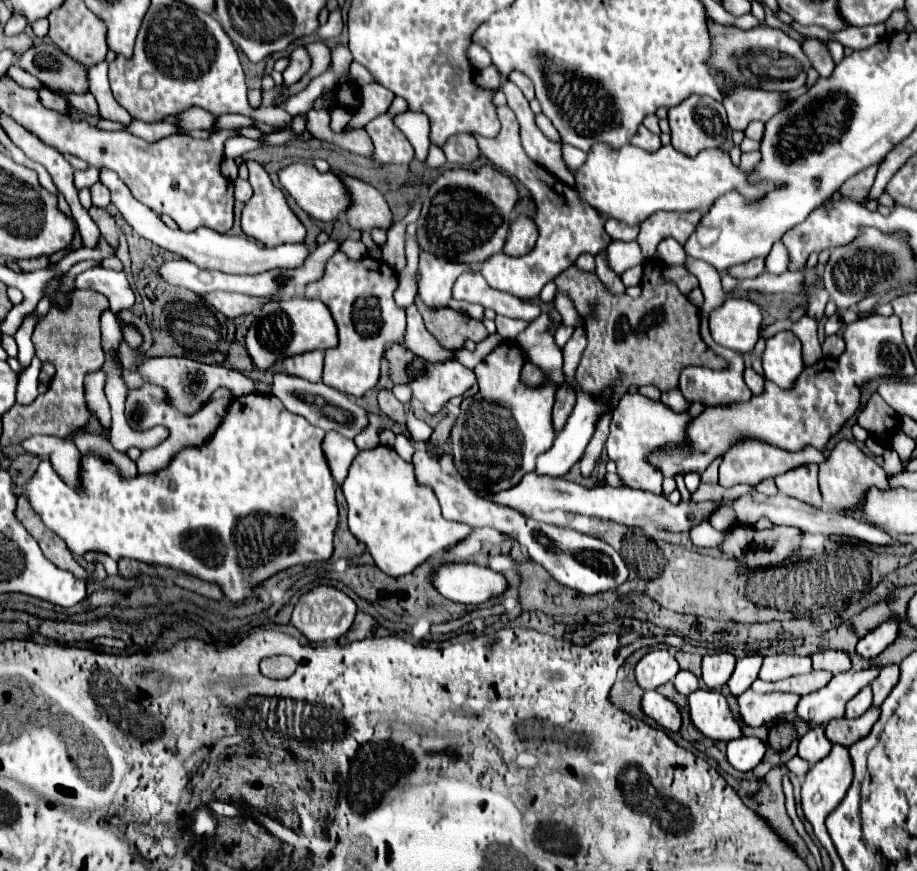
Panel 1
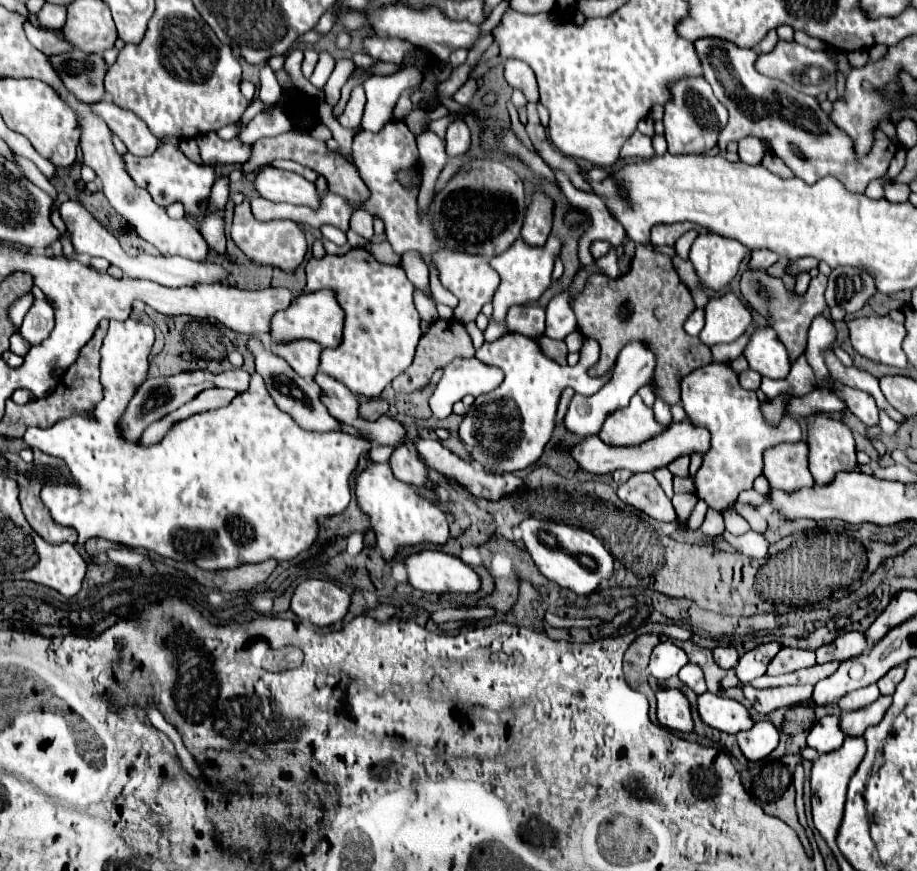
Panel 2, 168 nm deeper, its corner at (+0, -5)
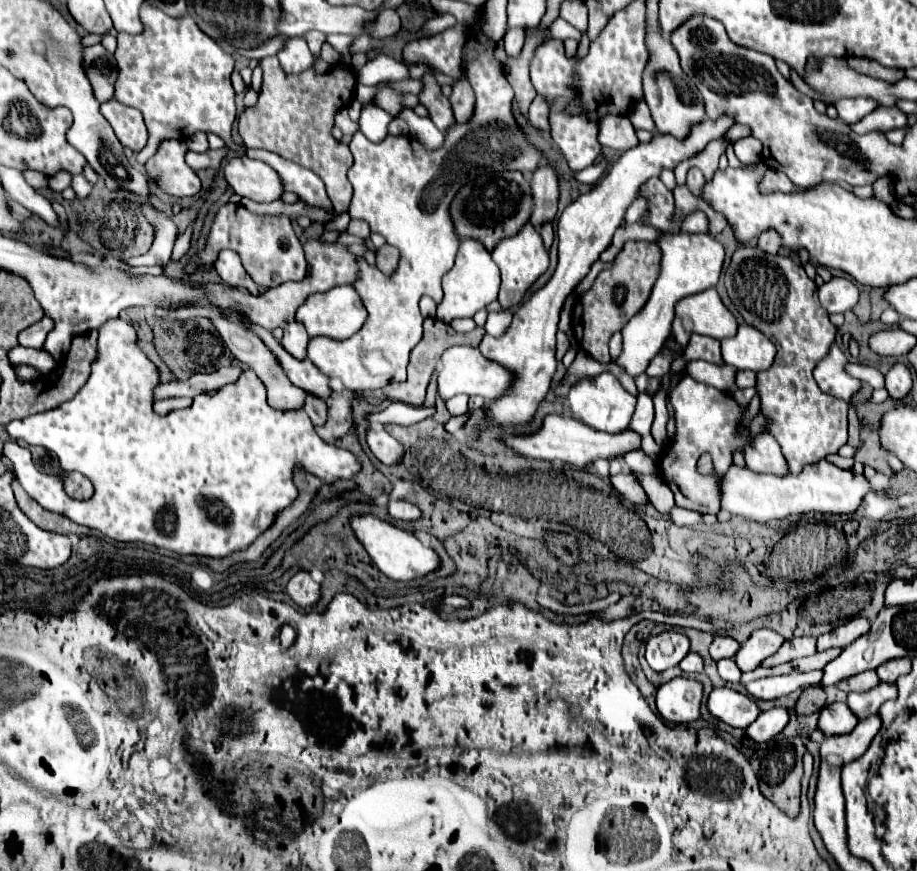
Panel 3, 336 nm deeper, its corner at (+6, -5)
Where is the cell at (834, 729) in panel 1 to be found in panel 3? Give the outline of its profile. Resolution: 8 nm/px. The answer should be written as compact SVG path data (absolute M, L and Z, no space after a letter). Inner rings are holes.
M879 683L875 689L871 689L867 693L849 693L847 705L849 705L849 709L853 709L855 717L865 719L865 717L875 715L885 701L895 699L895 697L897 697L897 687L895 685Z

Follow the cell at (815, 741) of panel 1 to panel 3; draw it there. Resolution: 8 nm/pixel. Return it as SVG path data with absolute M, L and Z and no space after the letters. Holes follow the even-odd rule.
M831 703L825 705L825 709L821 709L817 727L825 737L833 737L851 733L857 723L859 719L851 713L851 709L845 703Z

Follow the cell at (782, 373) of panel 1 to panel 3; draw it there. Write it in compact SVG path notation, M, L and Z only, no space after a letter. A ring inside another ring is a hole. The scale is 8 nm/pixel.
M739 325L735 337L721 341L723 361L737 369L751 369L755 373L767 371L775 359L775 345L759 329Z

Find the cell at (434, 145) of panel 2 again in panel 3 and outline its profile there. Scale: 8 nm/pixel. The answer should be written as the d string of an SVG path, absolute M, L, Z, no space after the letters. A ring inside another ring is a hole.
M403 107L397 117L409 125L409 135L413 139L417 139L427 151L437 151L443 147L445 135L433 125L433 121L429 121L429 117L423 119L423 117L415 115L413 107Z

